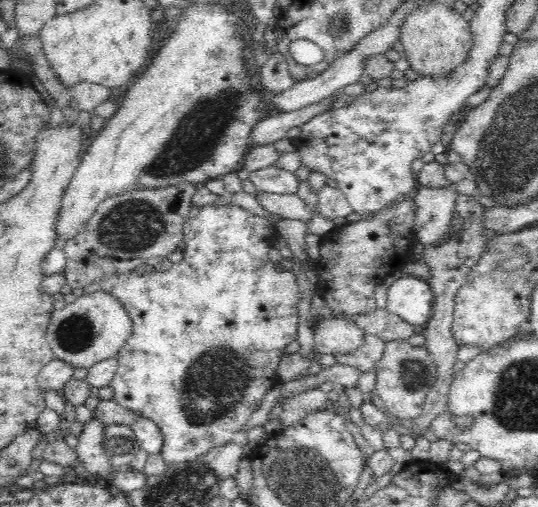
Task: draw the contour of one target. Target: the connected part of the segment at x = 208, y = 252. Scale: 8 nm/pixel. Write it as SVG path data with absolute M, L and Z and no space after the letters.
M190 205L188 219L182 223L182 234L184 234L184 259L179 263L173 263L170 269L150 270L149 272L133 270L114 275L110 279L102 279L96 283L90 283L82 288L82 295L92 295L98 291L109 293L132 320L132 333L129 333L128 339L120 346L117 353L117 371L113 377L110 386L114 388L114 400L120 405L128 406L128 409L138 412L138 415L147 417L160 426L164 443L161 451L161 457L164 461L172 463L182 463L182 461L194 461L200 455L205 456L210 448L224 445L230 442L230 437L243 424L246 424L249 418L260 409L264 397L280 384L278 376L278 366L280 359L287 355L286 347L296 340L296 331L298 329L298 311L299 293L294 284L292 271L277 269L277 264L271 263L268 253L278 234L277 226L267 217L267 215L257 215L248 209L232 205Z

